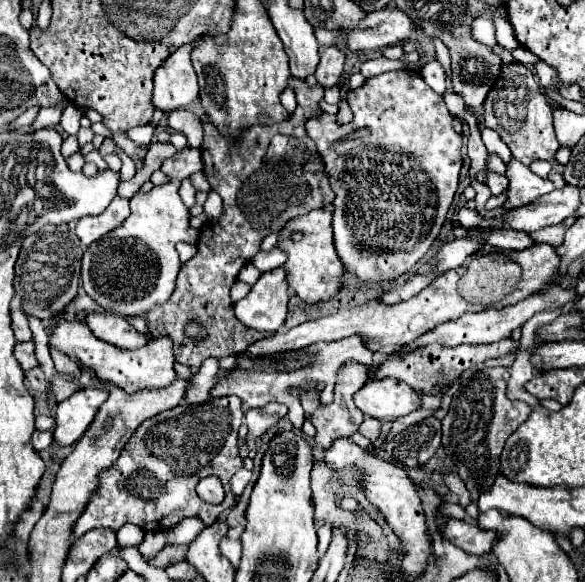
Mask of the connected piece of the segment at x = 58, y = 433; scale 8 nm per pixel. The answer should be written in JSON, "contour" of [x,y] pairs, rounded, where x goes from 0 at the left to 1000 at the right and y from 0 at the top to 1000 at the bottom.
{"contour":[[[183,662],[145,665],[104,689],[94,706],[94,758],[101,765],[121,765],[132,758],[162,720],[173,692],[179,692],[183,675]]]}

